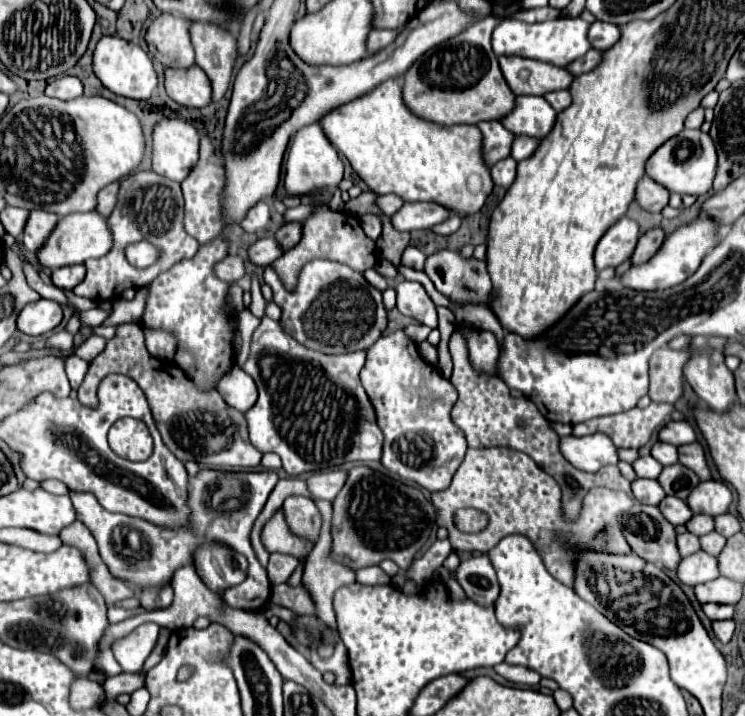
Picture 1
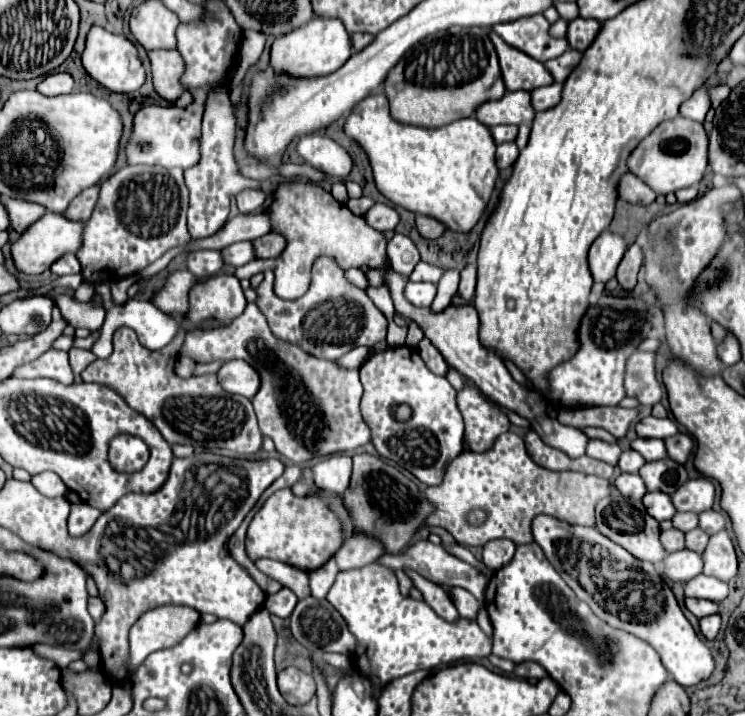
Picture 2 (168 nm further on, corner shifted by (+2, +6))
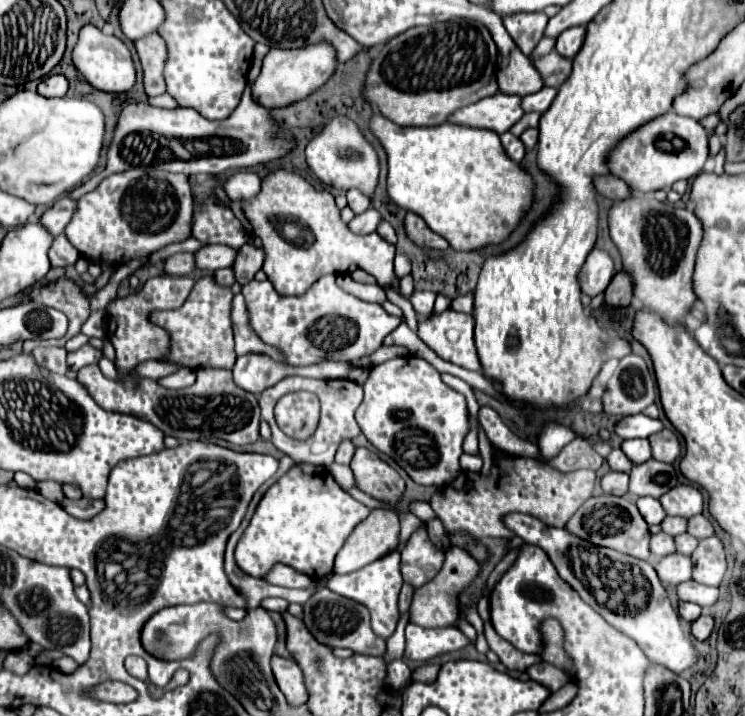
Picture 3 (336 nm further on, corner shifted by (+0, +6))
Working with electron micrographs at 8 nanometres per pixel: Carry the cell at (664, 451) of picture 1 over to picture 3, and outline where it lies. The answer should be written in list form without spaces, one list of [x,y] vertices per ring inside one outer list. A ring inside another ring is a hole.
[[[630,439],[630,441],[624,441],[624,443],[622,443],[622,451],[624,451],[636,465],[652,459],[652,447],[650,447],[650,441],[648,441],[648,439]]]

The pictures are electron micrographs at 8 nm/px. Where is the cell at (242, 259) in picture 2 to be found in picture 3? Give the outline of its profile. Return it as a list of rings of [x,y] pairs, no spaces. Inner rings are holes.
[[[204,245],[200,251],[196,251],[196,267],[218,271],[222,267],[232,267],[232,261],[236,261],[236,249],[228,245]]]

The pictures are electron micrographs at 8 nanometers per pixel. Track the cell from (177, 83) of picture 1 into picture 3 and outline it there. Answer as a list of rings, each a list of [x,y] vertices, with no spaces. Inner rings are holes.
[[[150,35],[138,39],[136,51],[140,55],[140,63],[144,69],[144,89],[148,97],[156,97],[166,93],[164,85],[164,61],[166,61],[166,45],[160,35]]]

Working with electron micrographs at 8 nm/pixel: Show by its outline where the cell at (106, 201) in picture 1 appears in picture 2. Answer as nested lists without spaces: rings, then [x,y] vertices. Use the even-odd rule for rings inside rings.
[[[98,185],[84,189],[82,193],[78,193],[78,197],[70,201],[66,209],[66,219],[70,217],[70,221],[86,221],[96,205],[96,199],[98,199]]]

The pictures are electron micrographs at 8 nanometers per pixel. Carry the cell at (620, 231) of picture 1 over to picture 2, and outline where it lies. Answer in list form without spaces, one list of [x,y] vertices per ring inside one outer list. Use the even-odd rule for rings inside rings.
[[[604,231],[588,251],[588,267],[592,279],[598,283],[608,283],[614,277],[616,267],[622,261],[624,253],[626,253],[624,239],[616,233]]]

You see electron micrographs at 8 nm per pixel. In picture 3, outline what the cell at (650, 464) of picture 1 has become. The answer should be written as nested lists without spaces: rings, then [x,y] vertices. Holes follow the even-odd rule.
[[[614,449],[610,455],[608,455],[608,465],[612,467],[612,471],[624,471],[624,473],[630,473],[634,463],[622,453],[622,449]]]

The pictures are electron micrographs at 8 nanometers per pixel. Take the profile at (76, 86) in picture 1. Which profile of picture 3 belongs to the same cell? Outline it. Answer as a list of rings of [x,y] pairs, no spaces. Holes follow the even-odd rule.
[[[50,75],[40,81],[38,93],[44,97],[64,97],[68,91],[68,79],[64,75]]]

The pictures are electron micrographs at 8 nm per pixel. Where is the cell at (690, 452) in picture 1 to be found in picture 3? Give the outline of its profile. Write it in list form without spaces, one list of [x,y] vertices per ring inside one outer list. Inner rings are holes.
[[[664,429],[664,431],[648,437],[648,439],[650,439],[650,445],[652,445],[652,455],[658,461],[674,463],[680,457],[680,453],[682,453],[680,441],[678,441],[676,433],[670,431],[670,429]]]

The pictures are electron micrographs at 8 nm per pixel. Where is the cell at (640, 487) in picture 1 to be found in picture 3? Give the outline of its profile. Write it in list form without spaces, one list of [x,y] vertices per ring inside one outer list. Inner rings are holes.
[[[608,473],[602,477],[602,489],[604,493],[610,495],[626,495],[628,493],[628,485],[630,485],[630,477],[628,473]]]

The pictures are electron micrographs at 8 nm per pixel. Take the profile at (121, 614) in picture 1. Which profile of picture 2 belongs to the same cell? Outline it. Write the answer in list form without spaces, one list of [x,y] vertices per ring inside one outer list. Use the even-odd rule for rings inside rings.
[[[88,597],[88,613],[96,619],[96,621],[100,621],[100,617],[102,617],[102,613],[104,613],[104,603],[102,603],[102,599],[100,597]]]

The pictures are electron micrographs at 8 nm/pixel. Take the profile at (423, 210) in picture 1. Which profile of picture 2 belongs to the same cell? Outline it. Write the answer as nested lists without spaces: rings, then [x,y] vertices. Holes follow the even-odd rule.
[[[384,203],[372,205],[372,207],[366,211],[364,219],[366,219],[366,223],[368,223],[370,227],[374,227],[376,231],[390,231],[390,229],[394,229],[394,227],[398,225],[398,213],[396,213],[392,207],[384,205]]]

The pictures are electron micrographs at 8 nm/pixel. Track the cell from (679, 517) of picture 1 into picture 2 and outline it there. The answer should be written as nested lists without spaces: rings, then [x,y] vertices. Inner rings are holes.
[[[646,493],[642,497],[642,503],[646,507],[646,511],[656,519],[656,521],[664,521],[664,519],[672,519],[672,515],[676,513],[670,497],[666,493]]]

